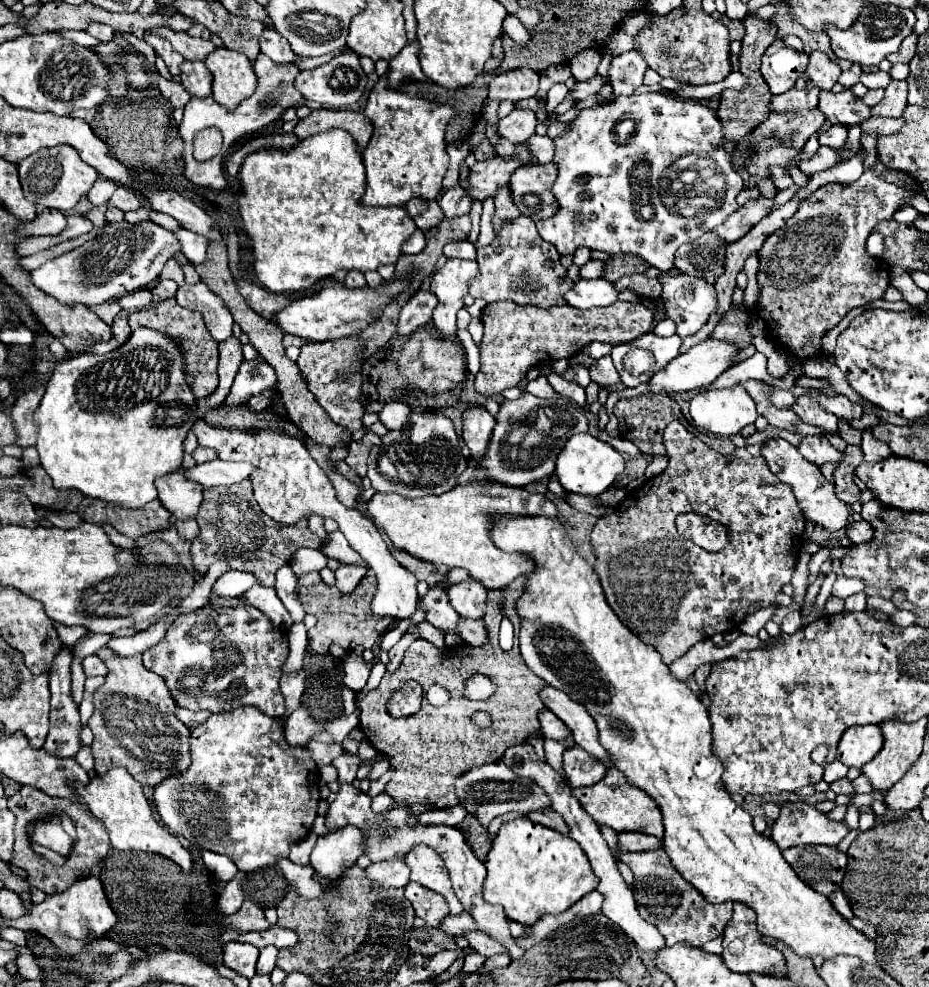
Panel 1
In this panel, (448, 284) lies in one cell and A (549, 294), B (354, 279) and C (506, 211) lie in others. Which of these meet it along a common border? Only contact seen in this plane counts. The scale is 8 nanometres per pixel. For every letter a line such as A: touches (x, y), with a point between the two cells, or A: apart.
A: touches (473, 276)
B: apart
C: apart

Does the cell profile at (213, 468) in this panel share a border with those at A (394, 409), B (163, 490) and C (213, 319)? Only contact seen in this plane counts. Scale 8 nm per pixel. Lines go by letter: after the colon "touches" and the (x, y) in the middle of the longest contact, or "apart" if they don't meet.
A: apart
B: touches (193, 480)
C: apart

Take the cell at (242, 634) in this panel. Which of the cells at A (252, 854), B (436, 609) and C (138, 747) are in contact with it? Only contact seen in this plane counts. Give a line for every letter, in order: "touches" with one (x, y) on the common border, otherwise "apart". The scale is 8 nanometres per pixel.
A: touches (251, 705)
B: apart
C: touches (162, 680)

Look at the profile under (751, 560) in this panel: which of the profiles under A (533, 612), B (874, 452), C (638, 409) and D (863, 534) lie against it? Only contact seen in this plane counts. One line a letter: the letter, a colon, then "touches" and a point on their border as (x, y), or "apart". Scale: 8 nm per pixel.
A: touches (625, 624)
B: apart
C: touches (664, 431)
D: apart

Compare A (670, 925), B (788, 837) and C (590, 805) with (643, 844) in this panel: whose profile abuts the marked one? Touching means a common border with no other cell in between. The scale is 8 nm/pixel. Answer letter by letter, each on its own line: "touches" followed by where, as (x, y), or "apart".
A: touches (641, 850)
B: apart
C: touches (641, 832)

